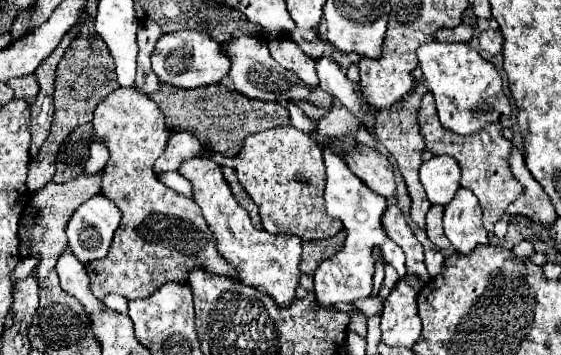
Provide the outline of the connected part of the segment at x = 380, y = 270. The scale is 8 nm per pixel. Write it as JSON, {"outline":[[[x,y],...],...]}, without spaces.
{"outline":[[[378,248],[374,250],[374,256],[376,256],[376,260],[378,260],[378,262],[376,262],[374,273],[374,287],[371,293],[372,297],[378,295],[379,289],[384,281],[384,264],[382,264],[382,256],[380,256],[380,250],[378,250]]]}

